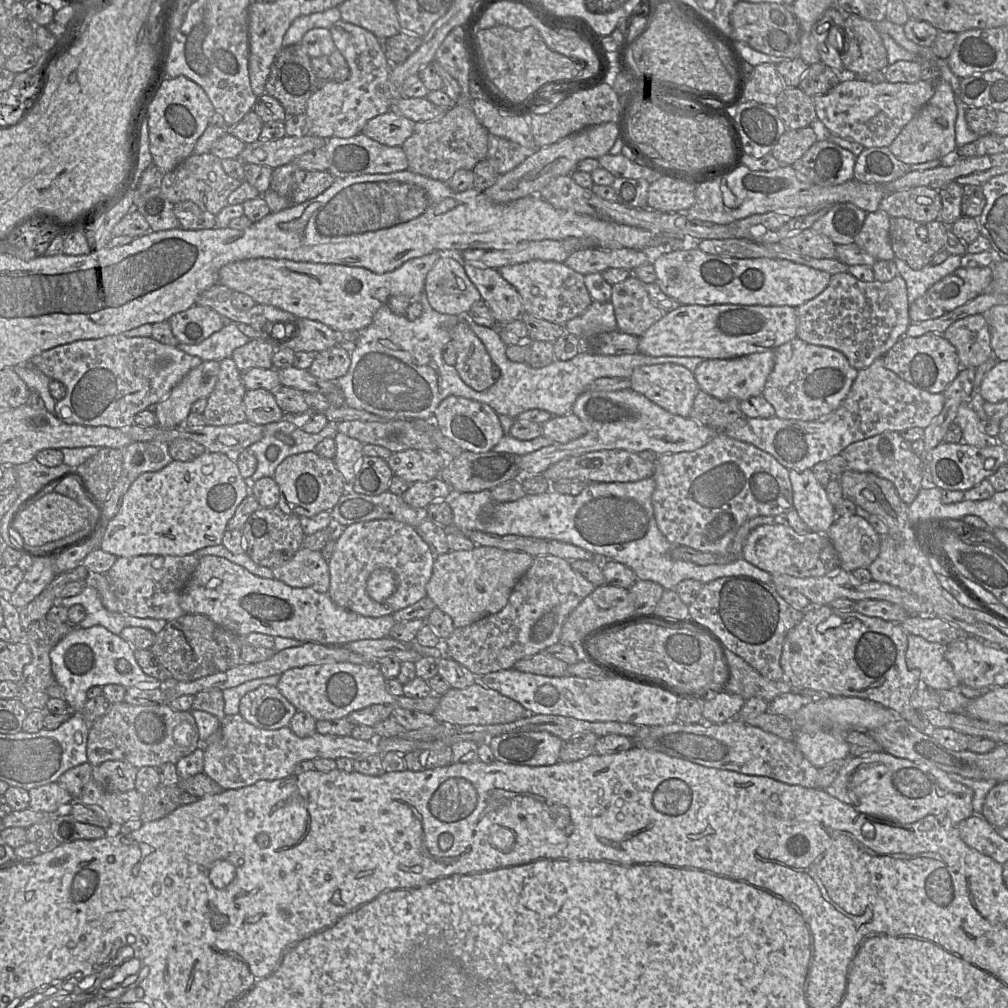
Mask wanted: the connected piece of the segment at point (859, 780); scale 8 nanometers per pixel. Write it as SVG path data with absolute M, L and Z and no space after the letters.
M883 751L849 757L826 791L858 812L901 824L914 823L928 815L934 815L943 825L957 826L974 814L972 804L974 792L970 788L953 781L948 773L935 766L898 758Z

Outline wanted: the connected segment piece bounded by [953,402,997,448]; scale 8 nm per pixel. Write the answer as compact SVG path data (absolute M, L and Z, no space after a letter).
M968 402L959 405L957 415L953 421L962 432L961 444L977 448L992 447L997 444L997 438L986 435L980 431L980 419Z

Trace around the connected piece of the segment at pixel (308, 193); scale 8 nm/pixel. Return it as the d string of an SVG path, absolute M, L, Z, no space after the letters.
M288 163L273 169L269 189L285 197L291 204L301 204L323 193L335 180L329 171L306 171Z

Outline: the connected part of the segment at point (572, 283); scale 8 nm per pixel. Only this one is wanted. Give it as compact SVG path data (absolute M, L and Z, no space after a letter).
M533 260L504 266L498 271L520 295L523 312L536 318L564 326L569 320L582 315L593 302L584 275L572 270L564 262Z

